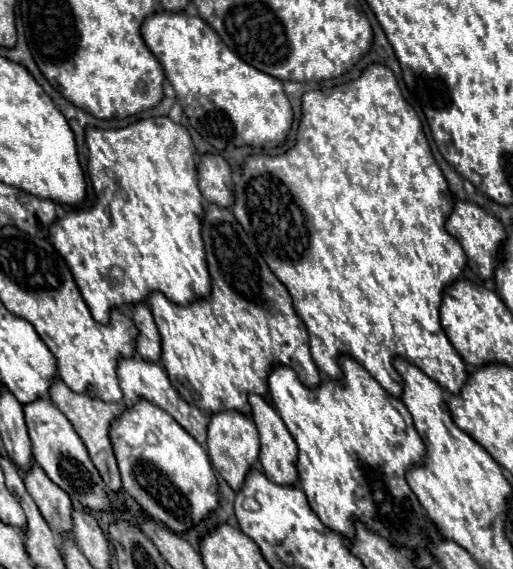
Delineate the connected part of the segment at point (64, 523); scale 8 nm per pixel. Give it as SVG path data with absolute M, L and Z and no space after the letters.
M32 459L30 471L24 473L24 485L32 499L36 501L42 517L48 521L52 531L62 537L72 537L72 521L70 521L70 497L56 483L48 479L42 467Z

